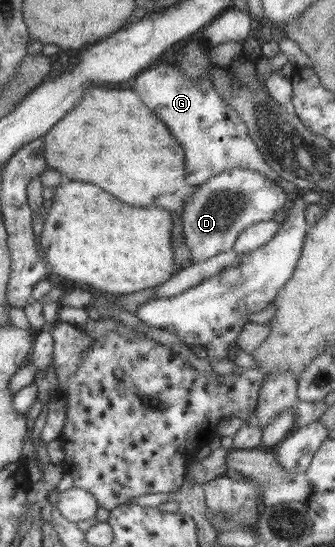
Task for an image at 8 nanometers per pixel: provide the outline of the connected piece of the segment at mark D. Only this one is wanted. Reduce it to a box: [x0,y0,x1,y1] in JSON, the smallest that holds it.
[182,169,286,264]

